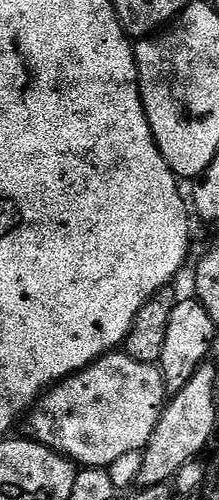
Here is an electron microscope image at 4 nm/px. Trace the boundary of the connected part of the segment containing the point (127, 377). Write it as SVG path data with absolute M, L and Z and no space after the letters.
M110 353L102 355L76 375L68 375L50 387L33 404L27 416L30 431L28 434L44 447L49 447L65 458L73 460L74 464L107 469L126 453L144 451L147 441L151 441L151 433L155 433L155 425L159 425L159 417L165 409L166 402L165 379L161 376L160 366L135 361L124 353Z

